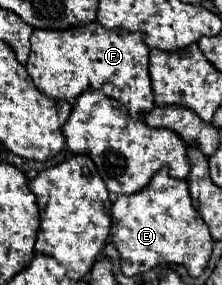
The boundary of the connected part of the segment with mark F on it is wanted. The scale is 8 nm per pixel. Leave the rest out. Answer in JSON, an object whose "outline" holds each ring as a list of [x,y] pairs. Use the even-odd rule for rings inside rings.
{"outline":[[[97,21],[79,25],[79,27],[67,27],[61,31],[35,29],[31,35],[31,53],[25,67],[29,69],[29,75],[33,77],[33,83],[37,85],[37,89],[53,99],[73,101],[81,93],[89,89],[97,89],[121,101],[129,109],[133,119],[143,119],[145,113],[149,113],[155,105],[151,79],[149,79],[149,47],[145,45],[141,33],[129,33],[125,29],[105,29]]]}

